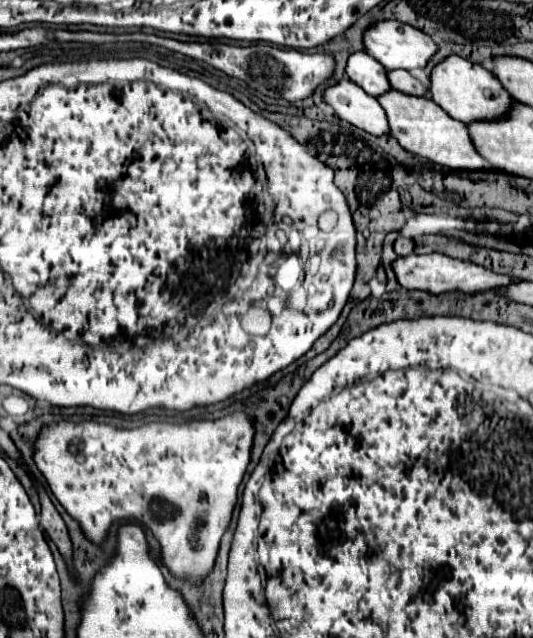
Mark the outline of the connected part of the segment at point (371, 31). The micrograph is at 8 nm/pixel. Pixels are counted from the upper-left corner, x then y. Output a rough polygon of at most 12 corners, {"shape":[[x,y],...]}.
{"shape":[[398,20],[364,30],[386,70],[424,68],[436,42]]}

